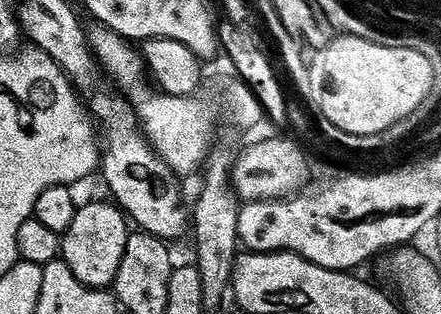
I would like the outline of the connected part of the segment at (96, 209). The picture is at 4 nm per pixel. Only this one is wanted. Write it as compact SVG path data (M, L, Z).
M111 202L90 204L76 211L73 222L61 236L61 258L77 274L77 282L90 288L110 289L125 258L129 220L122 208Z

